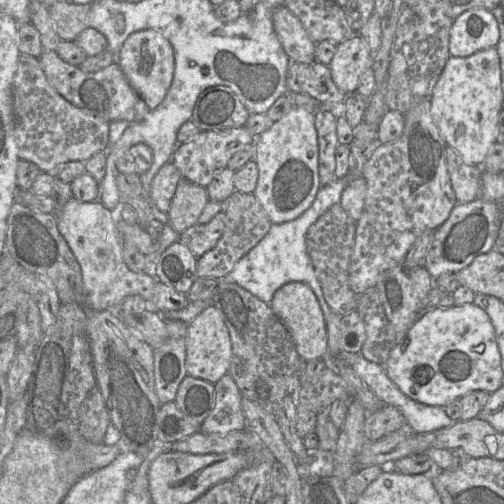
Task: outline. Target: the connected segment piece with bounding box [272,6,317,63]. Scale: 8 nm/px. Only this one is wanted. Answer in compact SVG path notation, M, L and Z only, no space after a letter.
M285 6L273 11L273 27L276 35L291 61L311 63L315 61L314 43L299 19Z

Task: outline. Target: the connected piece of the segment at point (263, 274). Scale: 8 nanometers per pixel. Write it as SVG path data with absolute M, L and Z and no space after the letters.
M350 175L345 178L335 178L332 182L322 185L311 206L294 220L272 224L268 233L234 266L232 271L223 279L238 284L250 293L270 304L274 293L288 282L304 282L316 295L325 322L332 312L324 299L322 288L317 279L312 262L306 249L306 233L309 227L331 206L340 202L344 188L351 181Z

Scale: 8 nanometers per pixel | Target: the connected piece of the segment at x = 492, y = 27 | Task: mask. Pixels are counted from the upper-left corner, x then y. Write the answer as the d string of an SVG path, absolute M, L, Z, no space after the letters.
M484 8L470 9L454 19L449 53L453 57L468 57L496 47L499 40L500 29L492 12Z

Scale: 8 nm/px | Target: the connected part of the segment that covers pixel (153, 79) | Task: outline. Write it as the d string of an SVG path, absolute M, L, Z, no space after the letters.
M155 30L136 31L124 41L117 62L133 90L150 110L155 109L165 98L174 76L175 56L171 43Z

